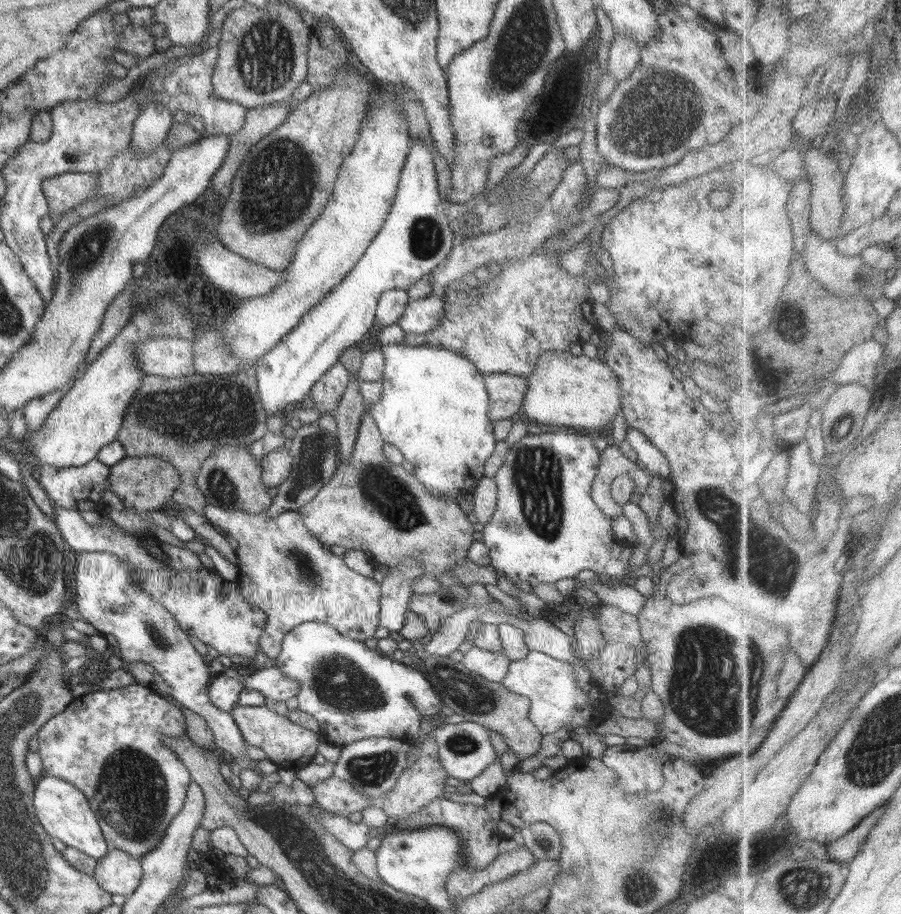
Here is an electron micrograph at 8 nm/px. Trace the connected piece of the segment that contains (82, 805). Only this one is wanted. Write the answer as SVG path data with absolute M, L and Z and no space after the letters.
M46 776L36 782L33 794L33 807L40 825L51 838L62 841L66 847L76 849L98 861L110 850L98 824L94 810L90 808L88 798L74 784L56 776Z

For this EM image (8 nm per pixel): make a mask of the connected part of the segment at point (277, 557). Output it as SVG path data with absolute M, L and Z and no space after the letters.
M207 505L202 510L202 514L212 525L239 542L236 556L239 557L237 567L240 592L248 603L266 612L266 626L264 626L264 633L259 641L259 648L268 659L274 659L280 654L280 644L293 628L308 621L324 622L332 626L333 630L341 636L359 642L367 642L374 637L380 625L378 622L380 597L382 597L380 583L349 568L342 556L335 555L330 550L330 546L322 544L320 539L306 528L297 511L284 511L270 518L266 511L249 513Z

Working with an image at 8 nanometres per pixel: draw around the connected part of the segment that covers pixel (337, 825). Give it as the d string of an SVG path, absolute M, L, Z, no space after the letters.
M324 810L316 817L320 825L349 850L357 851L367 848L371 828L362 821L354 823L348 817L341 817Z

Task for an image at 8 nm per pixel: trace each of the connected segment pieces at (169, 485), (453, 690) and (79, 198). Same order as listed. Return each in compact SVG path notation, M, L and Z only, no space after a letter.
M158 455L124 457L118 464L110 467L105 487L114 492L124 503L126 509L138 512L165 511L173 501L175 491L182 485L180 471L166 459Z
M434 654L429 658L432 658L430 662L424 662L426 678L438 692L443 704L452 708L456 714L464 716L466 721L482 724L487 729L498 732L509 748L520 756L520 760L533 757L541 749L543 734L529 719L530 702L525 696L508 690L501 682L486 680L450 656Z
M68 172L44 179L41 187L48 203L48 216L56 226L66 212L90 200L98 191L98 176Z

